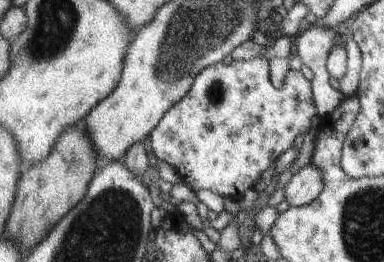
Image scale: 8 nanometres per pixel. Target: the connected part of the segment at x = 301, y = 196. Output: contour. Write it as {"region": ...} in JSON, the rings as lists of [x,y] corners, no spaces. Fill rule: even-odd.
{"region":[[[306,164],[292,175],[284,187],[283,199],[288,207],[303,207],[311,203],[323,189],[321,175],[313,164]]]}

